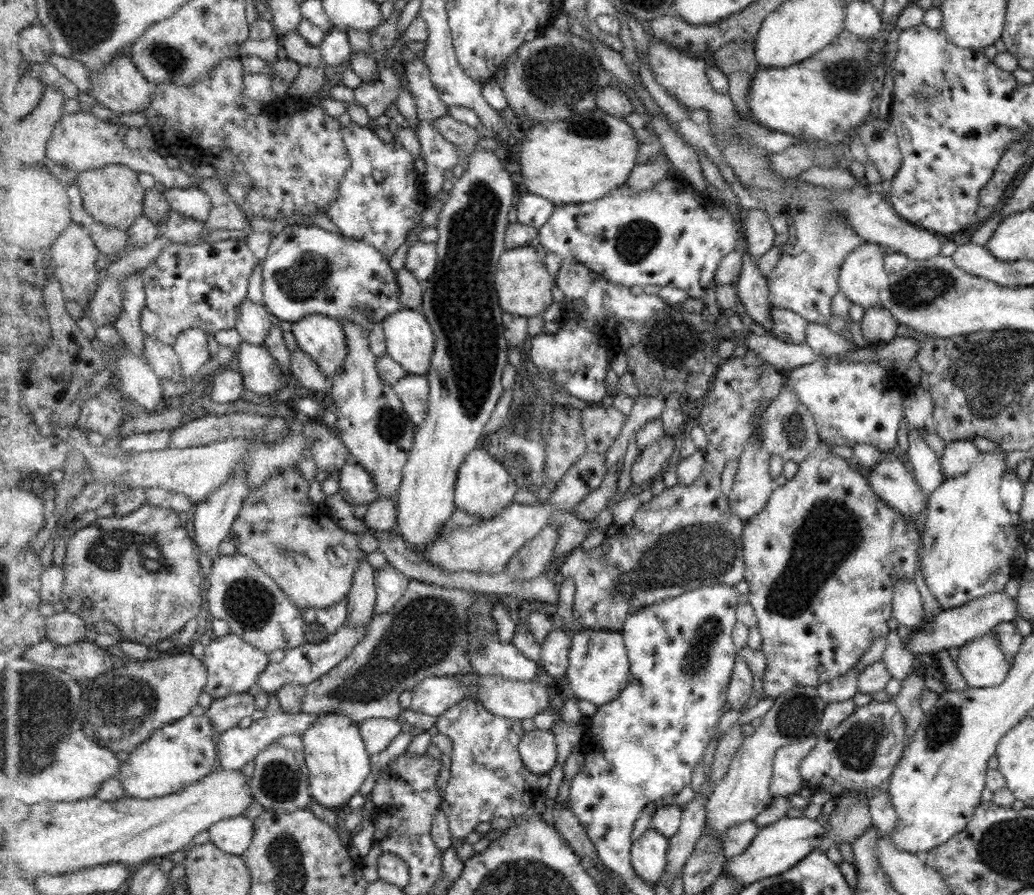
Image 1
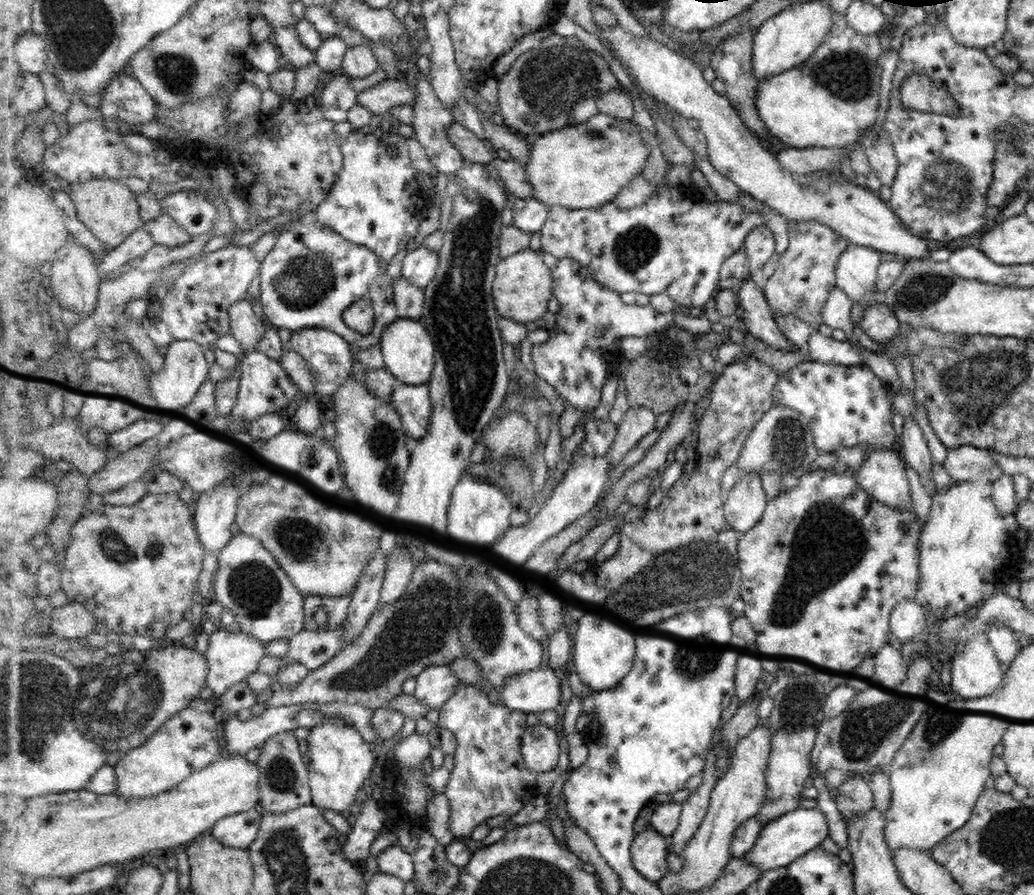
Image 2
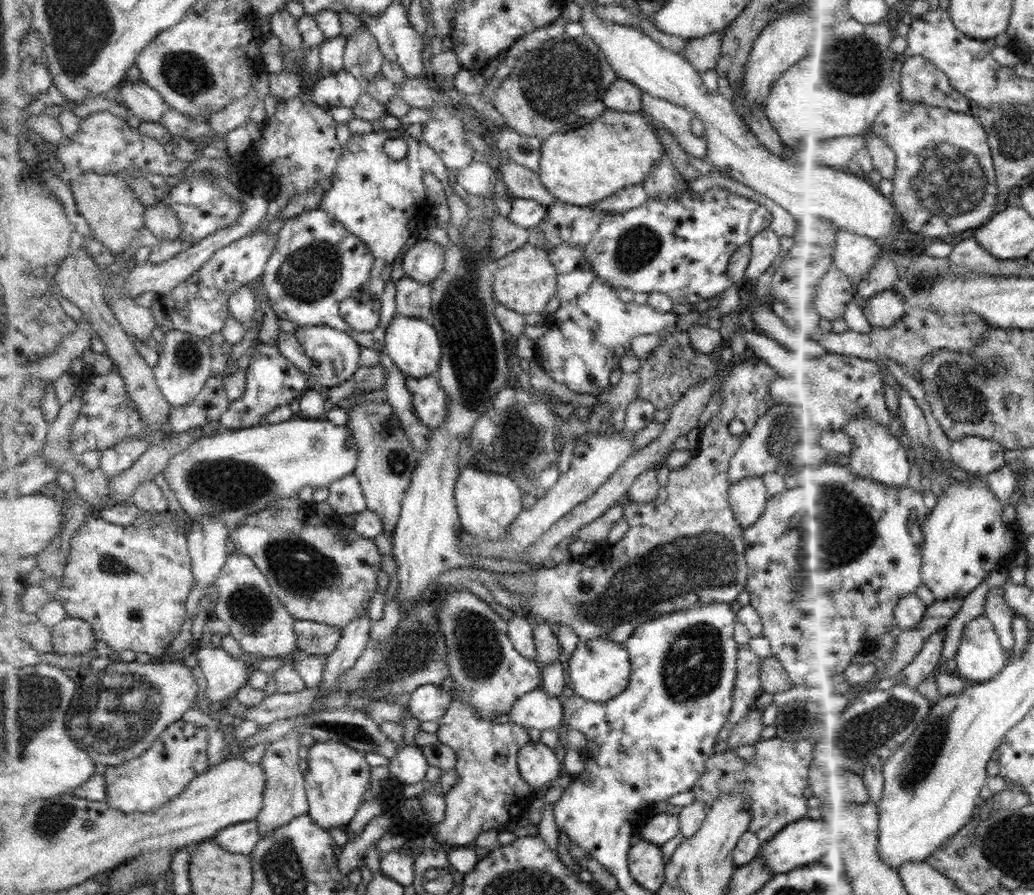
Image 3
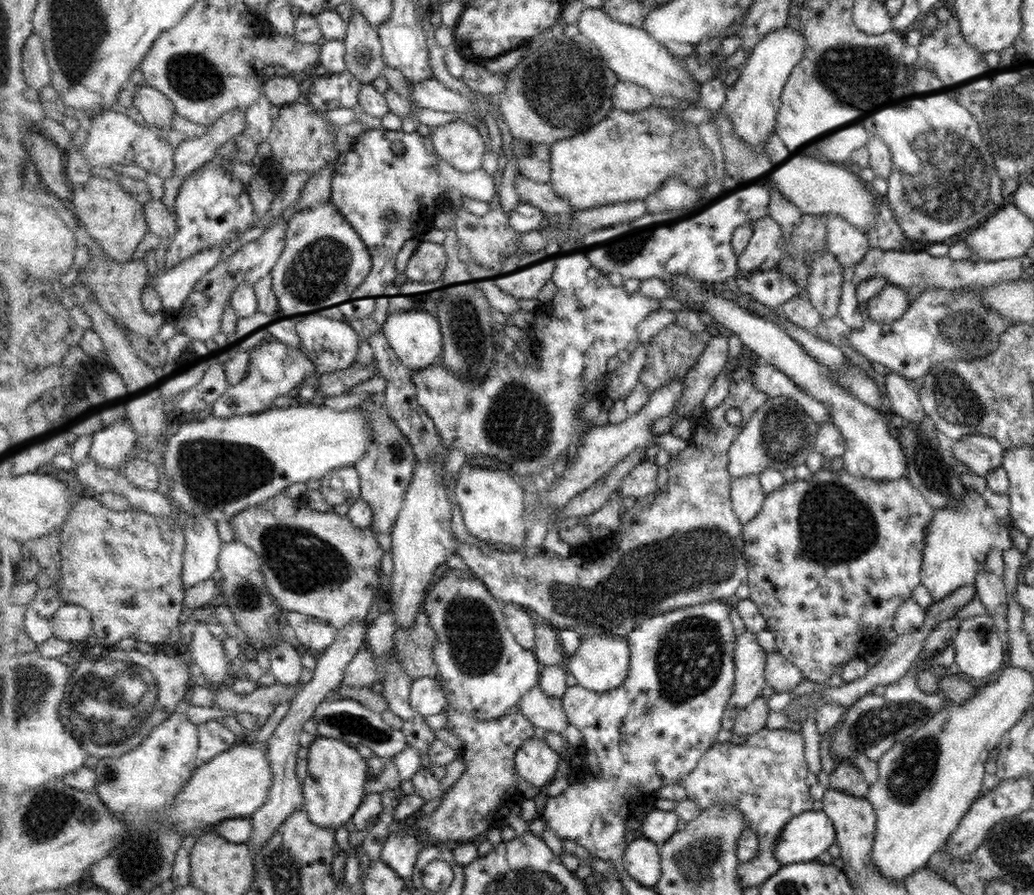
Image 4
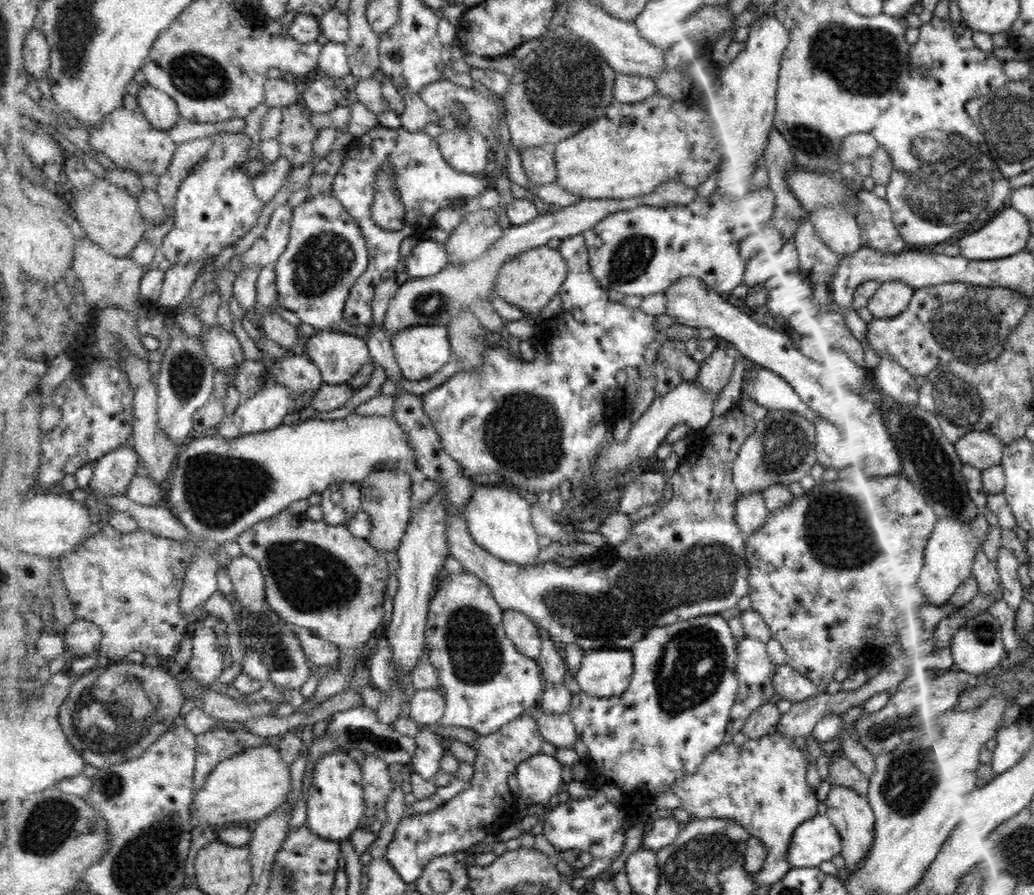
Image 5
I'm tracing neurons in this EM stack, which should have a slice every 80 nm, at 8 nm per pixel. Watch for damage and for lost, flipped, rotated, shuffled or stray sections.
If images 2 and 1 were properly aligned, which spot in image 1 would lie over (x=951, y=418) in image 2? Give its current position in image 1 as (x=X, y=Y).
(x=953, y=413)

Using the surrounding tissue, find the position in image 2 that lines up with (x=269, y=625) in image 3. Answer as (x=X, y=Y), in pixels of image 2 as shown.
(x=274, y=606)

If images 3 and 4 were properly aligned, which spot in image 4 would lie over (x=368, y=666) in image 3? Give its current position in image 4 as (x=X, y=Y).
(x=366, y=657)

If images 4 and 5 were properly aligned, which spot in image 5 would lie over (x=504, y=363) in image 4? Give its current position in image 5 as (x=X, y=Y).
(x=509, y=375)

